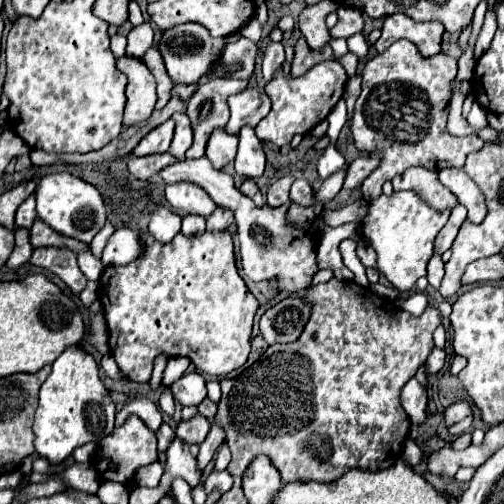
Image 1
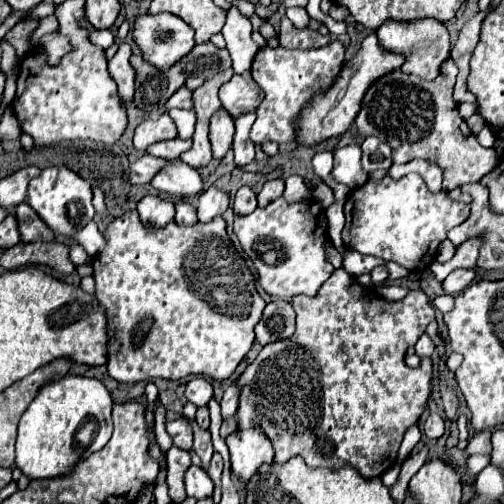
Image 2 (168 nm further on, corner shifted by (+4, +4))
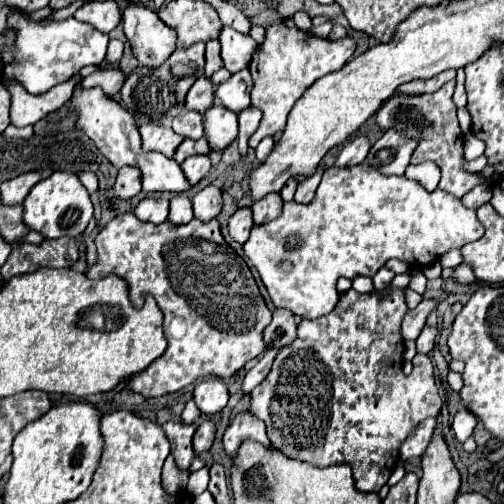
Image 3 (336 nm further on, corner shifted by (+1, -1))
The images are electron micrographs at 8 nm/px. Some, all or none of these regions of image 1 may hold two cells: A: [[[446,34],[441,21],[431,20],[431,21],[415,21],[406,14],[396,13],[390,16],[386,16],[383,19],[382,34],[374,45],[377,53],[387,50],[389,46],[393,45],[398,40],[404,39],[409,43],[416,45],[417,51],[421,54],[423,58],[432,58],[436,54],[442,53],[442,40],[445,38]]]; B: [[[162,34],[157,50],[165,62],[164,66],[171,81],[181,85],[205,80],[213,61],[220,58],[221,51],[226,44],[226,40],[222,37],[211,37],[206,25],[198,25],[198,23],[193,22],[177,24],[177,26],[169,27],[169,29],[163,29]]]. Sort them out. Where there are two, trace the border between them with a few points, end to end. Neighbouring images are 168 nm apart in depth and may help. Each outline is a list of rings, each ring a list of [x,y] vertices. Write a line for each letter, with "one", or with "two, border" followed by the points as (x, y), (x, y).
A: one
B: one

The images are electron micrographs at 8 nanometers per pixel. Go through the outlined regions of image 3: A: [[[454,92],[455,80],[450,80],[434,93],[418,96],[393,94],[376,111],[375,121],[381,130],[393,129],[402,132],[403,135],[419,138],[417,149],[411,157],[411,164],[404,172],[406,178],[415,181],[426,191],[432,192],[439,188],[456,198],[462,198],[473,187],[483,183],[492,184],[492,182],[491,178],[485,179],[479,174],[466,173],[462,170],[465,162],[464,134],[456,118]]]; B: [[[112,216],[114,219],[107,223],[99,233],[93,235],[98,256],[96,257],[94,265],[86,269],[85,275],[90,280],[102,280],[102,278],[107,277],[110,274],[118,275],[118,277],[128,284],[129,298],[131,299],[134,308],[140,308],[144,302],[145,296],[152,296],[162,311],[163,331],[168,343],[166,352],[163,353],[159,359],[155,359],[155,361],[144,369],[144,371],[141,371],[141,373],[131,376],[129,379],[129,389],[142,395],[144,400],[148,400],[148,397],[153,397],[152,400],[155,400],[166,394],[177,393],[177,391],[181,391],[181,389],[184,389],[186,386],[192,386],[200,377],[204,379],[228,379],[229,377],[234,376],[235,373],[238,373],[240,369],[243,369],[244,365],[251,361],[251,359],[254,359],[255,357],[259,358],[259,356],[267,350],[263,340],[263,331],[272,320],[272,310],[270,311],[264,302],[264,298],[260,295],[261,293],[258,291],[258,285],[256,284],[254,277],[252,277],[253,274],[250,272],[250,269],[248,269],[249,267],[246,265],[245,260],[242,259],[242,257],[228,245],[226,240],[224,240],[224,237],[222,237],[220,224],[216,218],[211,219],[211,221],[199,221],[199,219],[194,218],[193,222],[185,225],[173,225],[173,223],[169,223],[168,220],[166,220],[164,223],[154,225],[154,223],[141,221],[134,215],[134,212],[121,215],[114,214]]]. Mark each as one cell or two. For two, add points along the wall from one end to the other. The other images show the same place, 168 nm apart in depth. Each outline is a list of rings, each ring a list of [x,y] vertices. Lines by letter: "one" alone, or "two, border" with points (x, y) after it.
A: two, border (411, 164), (431, 160), (440, 171), (438, 187)
B: one

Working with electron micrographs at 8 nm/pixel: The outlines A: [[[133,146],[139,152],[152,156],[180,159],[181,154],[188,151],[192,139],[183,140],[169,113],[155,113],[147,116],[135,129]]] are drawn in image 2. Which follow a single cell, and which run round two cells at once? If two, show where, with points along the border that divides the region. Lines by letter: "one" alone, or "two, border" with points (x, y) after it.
A: two, border (177, 137), (156, 141), (145, 152)

